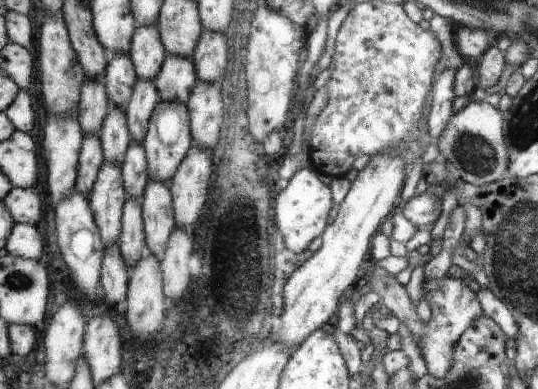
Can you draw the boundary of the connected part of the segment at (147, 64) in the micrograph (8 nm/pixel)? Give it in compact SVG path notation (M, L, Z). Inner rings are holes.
M157 24L137 27L129 56L136 67L137 78L154 82L167 60L167 51Z

